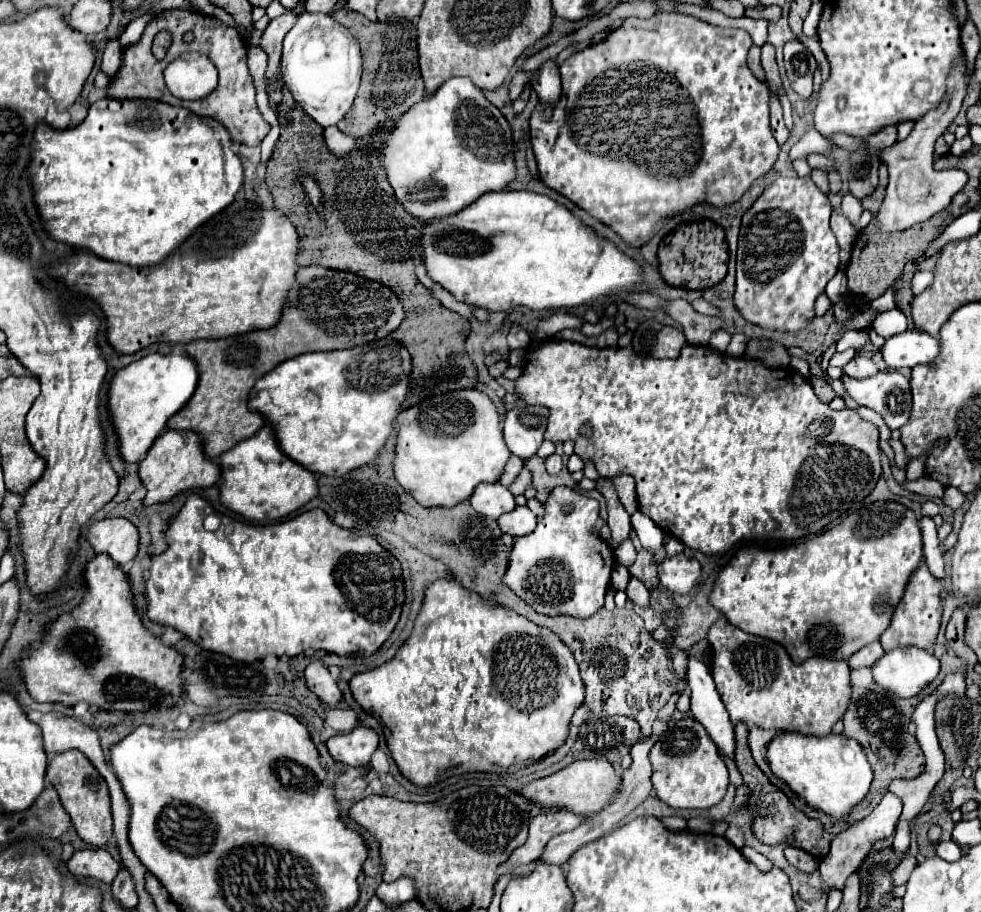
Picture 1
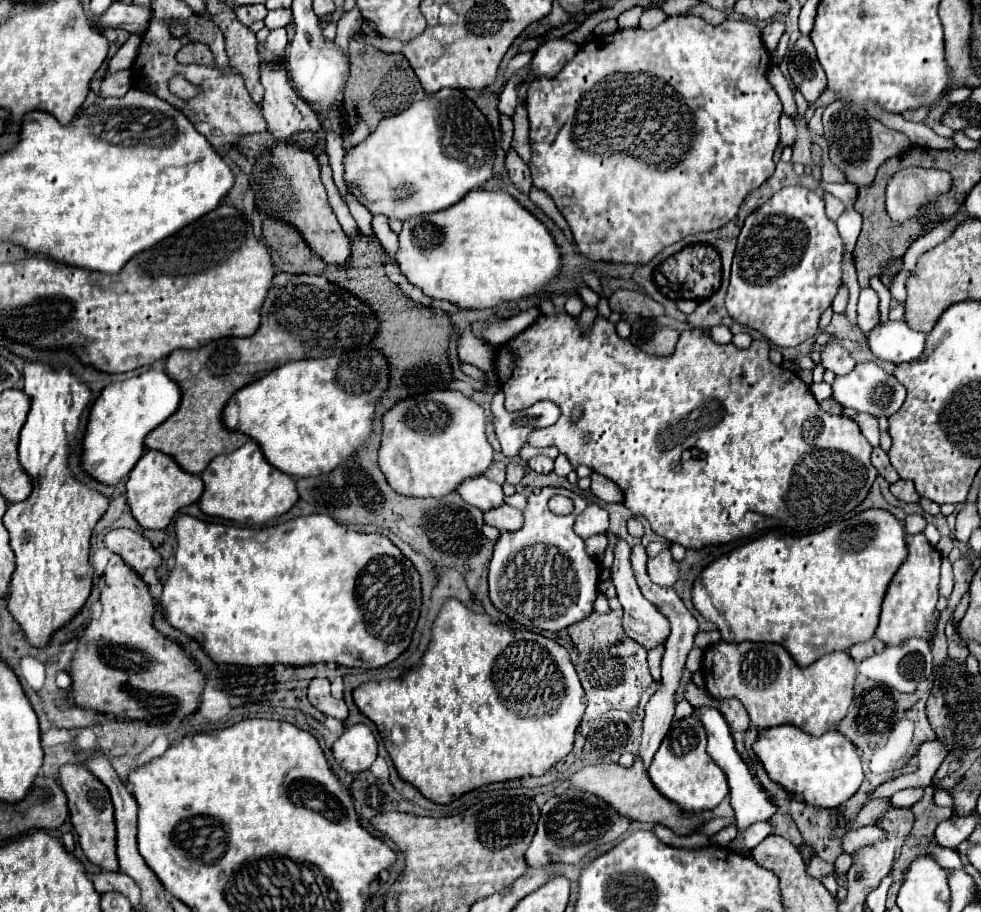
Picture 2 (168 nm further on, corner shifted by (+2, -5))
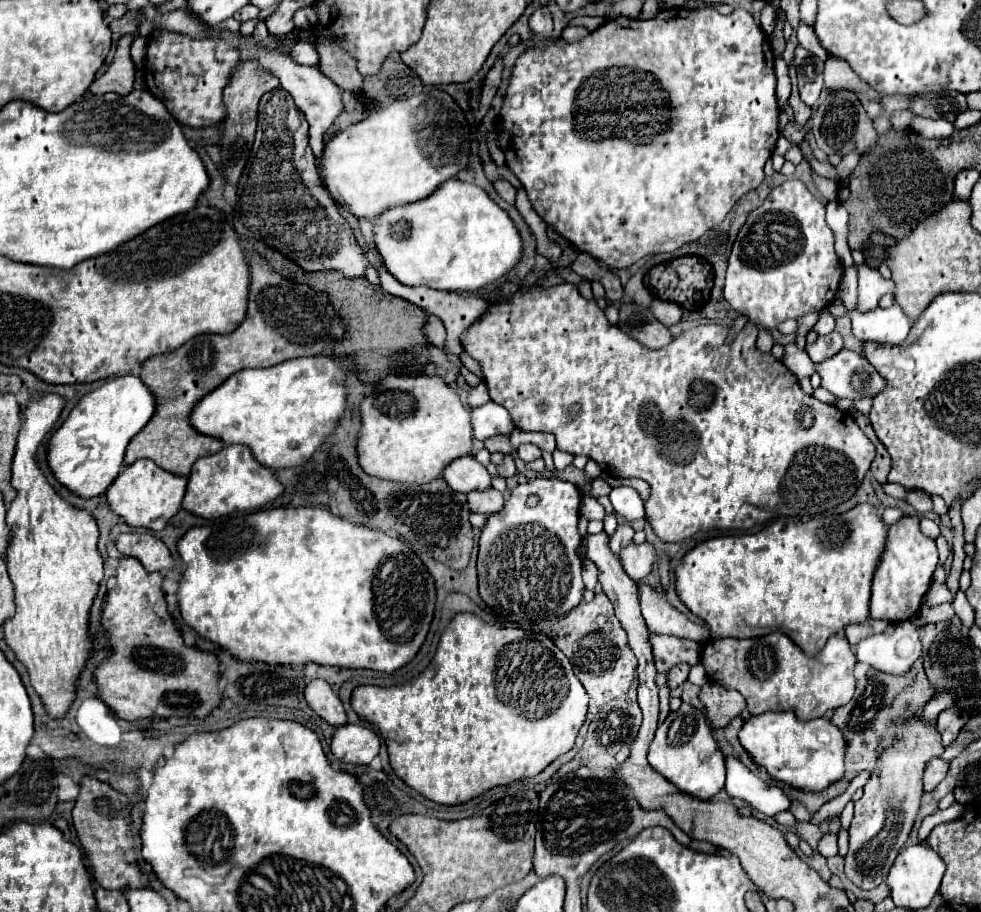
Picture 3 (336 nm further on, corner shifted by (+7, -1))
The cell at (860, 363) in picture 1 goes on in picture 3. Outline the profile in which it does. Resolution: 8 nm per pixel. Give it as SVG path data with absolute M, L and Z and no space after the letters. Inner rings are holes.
M834 330L834 332L830 332L828 336L818 336L818 340L816 340L812 346L806 346L806 352L808 352L808 356L818 364L818 362L824 362L826 358L832 358L832 356L838 354L842 348L844 348L842 336Z

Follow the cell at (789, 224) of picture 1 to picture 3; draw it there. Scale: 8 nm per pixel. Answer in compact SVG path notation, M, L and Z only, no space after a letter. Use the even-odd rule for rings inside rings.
M786 180L784 184L776 186L764 204L748 214L748 220L732 246L724 286L724 300L736 312L746 316L748 322L772 332L778 330L784 320L798 320L806 314L820 312L836 300L838 284L842 278L842 262L834 252L834 234L828 228L824 214L824 202L818 200L800 180Z

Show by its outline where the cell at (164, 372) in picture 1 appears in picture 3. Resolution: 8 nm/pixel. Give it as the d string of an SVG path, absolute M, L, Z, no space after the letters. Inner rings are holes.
M124 374L108 380L86 394L70 412L68 420L56 430L48 446L48 464L60 484L82 498L92 498L108 490L124 464L124 452L134 434L138 434L154 416L156 398L140 376Z

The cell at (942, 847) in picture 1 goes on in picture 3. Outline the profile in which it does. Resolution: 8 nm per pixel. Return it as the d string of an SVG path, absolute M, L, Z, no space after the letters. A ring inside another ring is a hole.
M824 834L822 840L820 840L820 846L818 846L818 852L826 858L830 856L838 856L838 836L836 834Z

